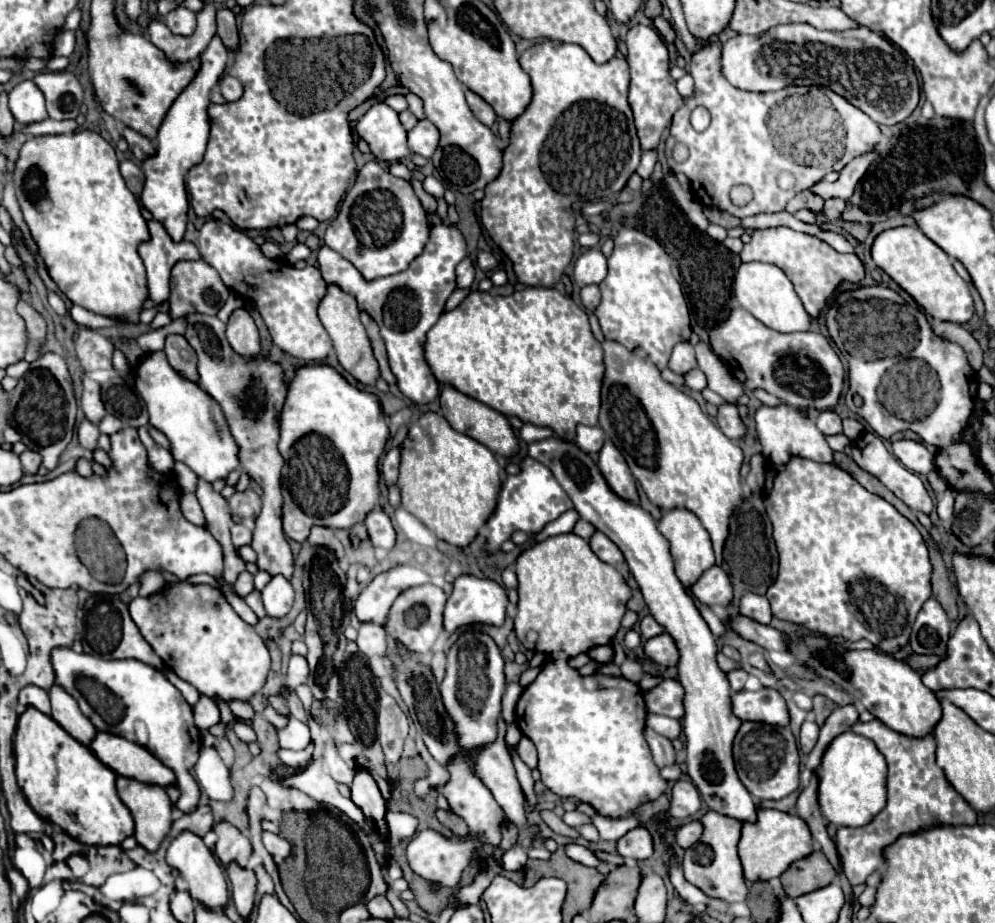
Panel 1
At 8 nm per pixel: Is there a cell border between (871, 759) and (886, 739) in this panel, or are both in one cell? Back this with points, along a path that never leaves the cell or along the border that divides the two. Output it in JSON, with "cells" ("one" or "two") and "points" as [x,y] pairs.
{"cells":"two","points":[[839,828],[866,826],[866,824],[870,824],[874,820],[887,804],[887,762],[884,755],[876,748],[876,744],[870,738],[851,731]]}

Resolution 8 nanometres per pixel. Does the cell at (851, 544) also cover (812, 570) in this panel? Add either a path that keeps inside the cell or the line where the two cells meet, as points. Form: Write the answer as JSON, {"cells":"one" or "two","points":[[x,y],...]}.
{"cells":"one","points":[[826,571]]}

